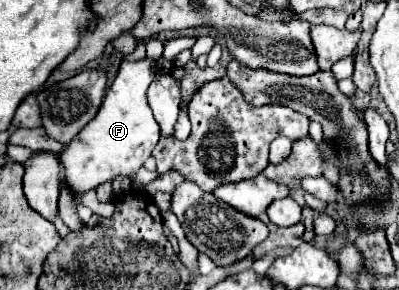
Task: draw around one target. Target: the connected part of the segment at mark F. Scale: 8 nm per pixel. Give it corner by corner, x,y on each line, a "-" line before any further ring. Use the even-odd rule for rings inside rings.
146,57
140,61
124,61
118,67
118,75
108,89
104,103
96,117
72,139
66,151
60,153
62,179
72,187
76,195
88,189
96,189
104,181
112,181
118,175
130,177
152,155
160,139
160,125
156,123
152,109
148,107
146,91
156,73
156,61

